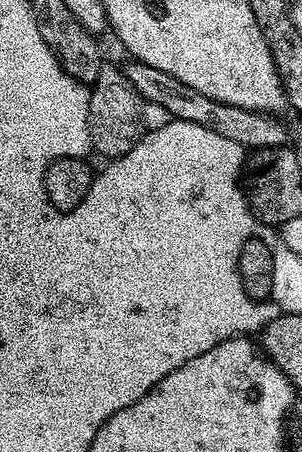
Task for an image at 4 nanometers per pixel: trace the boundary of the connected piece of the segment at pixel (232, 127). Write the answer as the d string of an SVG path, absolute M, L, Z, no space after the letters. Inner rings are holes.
M129 62L129 65L124 65L123 71L144 103L163 106L171 112L174 120L195 122L199 126L215 130L215 134L223 134L223 138L231 138L231 142L239 142L239 146L247 150L279 148L286 143L285 128L277 121L280 119L276 115L243 110L239 106L227 106L223 102L215 102L215 98L207 98L207 94L199 94L199 90L191 90L191 86L183 86L179 78L171 78L171 74L155 70L155 66Z

